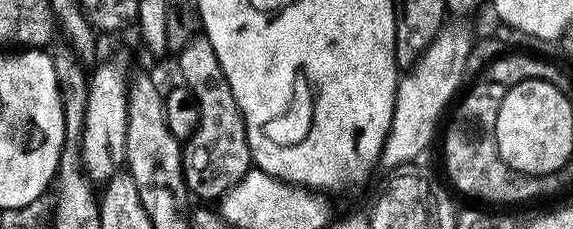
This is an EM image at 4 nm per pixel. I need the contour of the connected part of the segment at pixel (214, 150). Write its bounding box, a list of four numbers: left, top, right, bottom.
[179,34,251,202]

